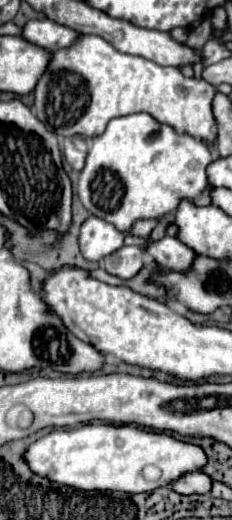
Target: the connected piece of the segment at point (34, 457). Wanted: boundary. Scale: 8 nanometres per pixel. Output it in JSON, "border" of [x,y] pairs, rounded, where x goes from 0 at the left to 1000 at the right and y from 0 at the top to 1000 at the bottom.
{"border":[[[384,813],[349,817],[332,825],[246,825],[177,844],[142,848],[116,867],[99,871],[99,883],[116,887],[125,902],[254,933],[297,933],[341,944],[530,944],[530,948],[616,948],[659,944],[677,937],[746,929],[746,921],[772,921],[797,910],[849,906],[892,890],[884,867],[849,856],[746,844],[720,833],[634,829],[591,817],[461,817],[461,813]]]}

